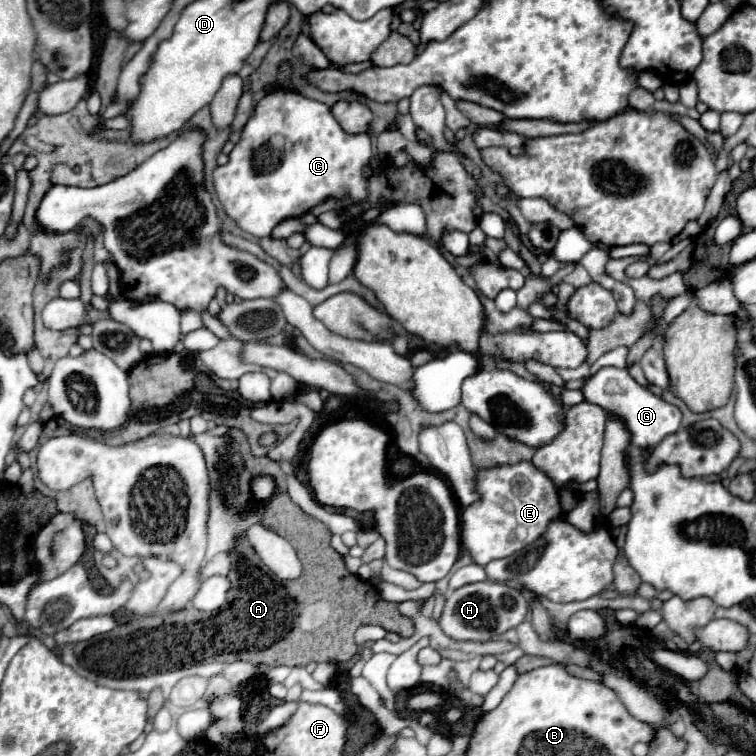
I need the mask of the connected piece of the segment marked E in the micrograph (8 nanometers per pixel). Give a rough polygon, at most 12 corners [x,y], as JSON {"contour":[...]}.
{"contour":[[533,462],[481,468],[461,514],[475,564],[511,556],[565,516]]}

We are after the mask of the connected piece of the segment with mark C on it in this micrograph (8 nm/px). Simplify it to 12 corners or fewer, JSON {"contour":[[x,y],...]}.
{"contour":[[269,92],[213,184],[267,238],[327,198],[367,200],[373,144]]}

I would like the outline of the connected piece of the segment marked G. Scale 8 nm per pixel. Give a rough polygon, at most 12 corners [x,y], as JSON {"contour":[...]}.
{"contour":[[601,368],[583,400],[621,420],[635,448],[657,446],[681,412],[627,368]]}

